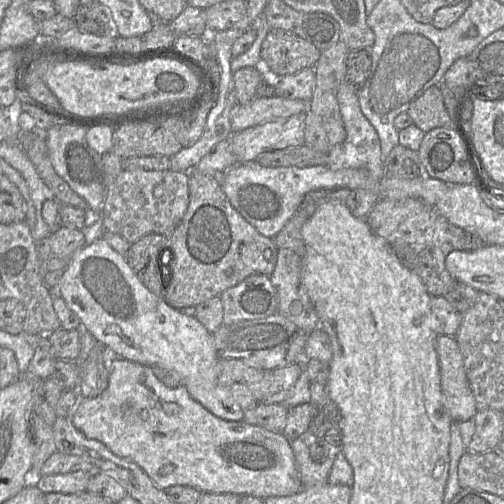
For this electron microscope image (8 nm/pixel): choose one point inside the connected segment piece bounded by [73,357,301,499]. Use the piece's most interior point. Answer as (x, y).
(175, 440)

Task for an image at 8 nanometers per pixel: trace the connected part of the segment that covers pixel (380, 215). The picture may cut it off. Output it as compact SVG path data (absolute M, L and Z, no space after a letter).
M380 198L379 201L374 205L374 207L370 210L370 212L368 213L368 215L365 218L368 226L370 227L370 229L378 236L384 238L389 246L391 247L391 249L394 251L394 253L396 254L397 258L399 259L399 261L406 266L410 271L414 272L416 275L418 275L420 277L420 279L422 280L423 284L425 285L428 293L431 296L444 296L447 292L449 292L453 287L455 283L462 283L462 282L457 282L452 276L451 274L448 272L448 270L446 269L445 266L445 259L446 256L455 250L460 250L460 251L475 251L477 249L480 249L482 247L484 247L486 244L484 243L484 241L477 236L474 233L471 233L465 229L462 229L460 227L457 227L453 224L451 224L447 218L445 218L444 216L440 215L439 213L437 213L429 204L427 204L426 202L424 202L421 199L418 198L405 198L405 199L400 199L400 200L391 200L388 198Z

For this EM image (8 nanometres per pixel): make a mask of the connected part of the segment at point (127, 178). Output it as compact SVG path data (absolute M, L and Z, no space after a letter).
M125 168L108 187L102 220L104 232L120 235L133 243L149 233L169 237L181 222L189 204L189 173L171 170Z

